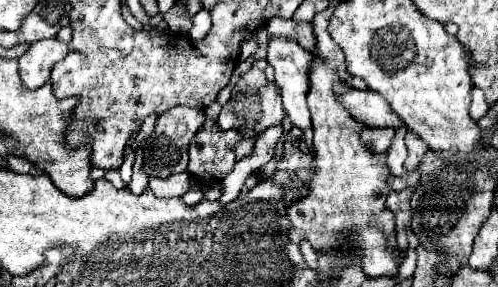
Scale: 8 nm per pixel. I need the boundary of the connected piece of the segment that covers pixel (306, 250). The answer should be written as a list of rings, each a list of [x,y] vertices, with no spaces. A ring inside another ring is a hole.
[[[299,243],[299,249],[301,249],[301,255],[303,255],[303,259],[307,261],[307,265],[309,267],[315,267],[317,265],[317,253],[315,253],[315,249],[311,247],[311,243]]]

